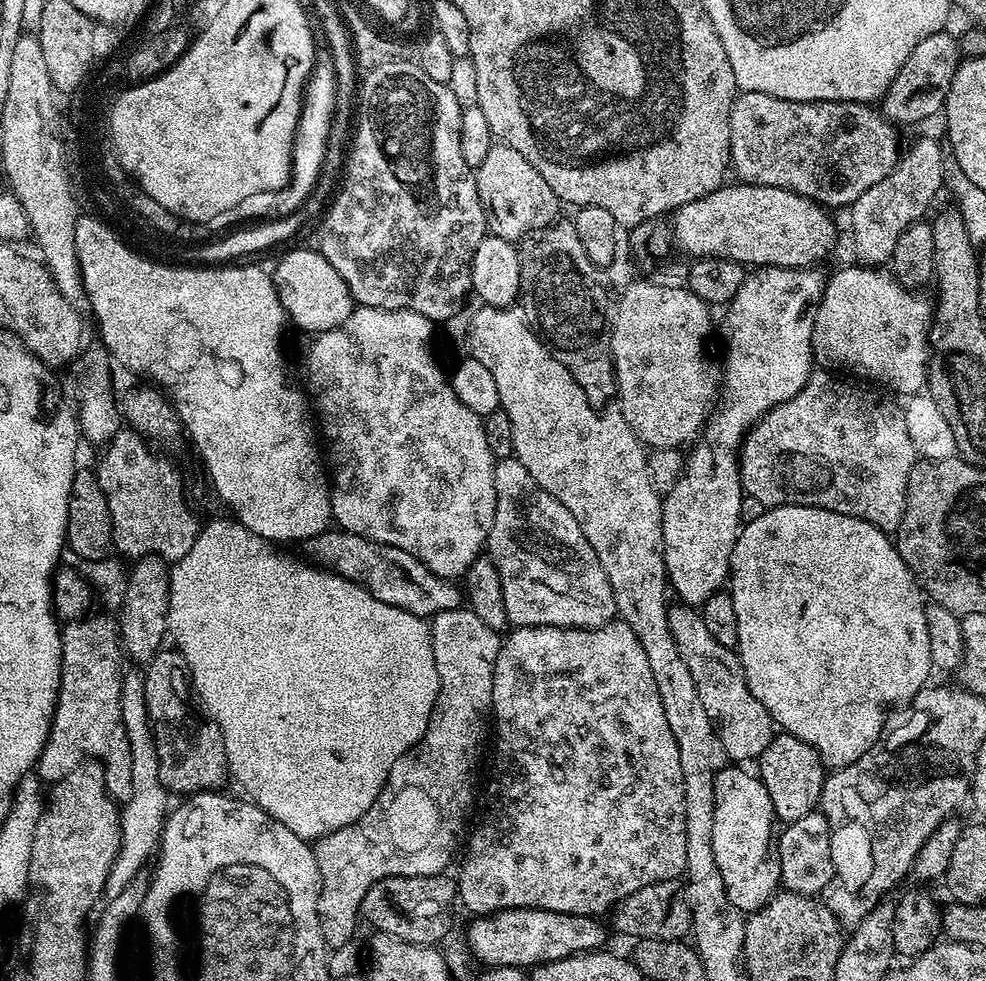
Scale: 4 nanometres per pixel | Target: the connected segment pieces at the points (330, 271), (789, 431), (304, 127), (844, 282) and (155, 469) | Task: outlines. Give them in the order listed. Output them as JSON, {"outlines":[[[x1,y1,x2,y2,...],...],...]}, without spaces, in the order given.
{"outlines":[[[315,247,296,248,275,263,272,282,276,285,285,317,291,323,293,320,304,332,319,334,350,318,354,307,350,290,346,282,342,282,342,274,338,274,338,270,334,270,334,266,330,266,330,262,326,262,326,258]],[[828,370,813,371,812,376,806,382,806,386,802,386,802,390,798,390,798,394,794,394,794,398,790,398,786,402,782,402,778,406,771,408,761,420,748,429,748,435,744,437,738,453,740,457,741,489,747,495,758,498,758,502,762,502,765,509,786,506,787,504,825,508,838,514,862,518,866,522,878,526,886,533,895,533,902,522,902,514,906,510,910,470,916,465,918,459,918,453,912,441,908,423,904,417,903,407,899,403,896,405,894,401,887,400,884,396,879,396,876,392,871,392,868,388,863,388,865,386,863,383,854,382,856,384,851,384,850,381,839,380,838,377,831,376,831,374,836,375]],[[318,16,309,19,312,40,315,42,315,62,304,87,304,101,301,104,299,122,293,129,291,174,286,187,280,189,275,206,272,209,277,216,290,216,299,212,315,187,327,148,327,136,335,110,335,70,334,58,330,52,324,18]],[[855,267,827,277,812,325,813,357,821,367,842,367,859,379,880,382,902,396,917,395,927,385,933,303,898,283,883,267]],[[122,430,114,434,109,444,103,445,100,461,94,464,99,486,109,502,110,522,113,523,113,545,115,551,124,556,139,558,158,555,165,562,175,562,194,546,202,527,202,520,196,517,194,509,188,505,188,496,184,493,184,480,180,472,164,456,159,456,153,445,138,432]]]}

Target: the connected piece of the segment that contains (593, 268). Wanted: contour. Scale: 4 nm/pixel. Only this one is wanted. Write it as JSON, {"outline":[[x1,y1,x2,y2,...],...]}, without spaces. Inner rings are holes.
{"outline":[[553,222,519,241,520,296,545,344,570,370,586,398,598,409,617,395,612,364,614,296,602,268,587,257,572,222]]}

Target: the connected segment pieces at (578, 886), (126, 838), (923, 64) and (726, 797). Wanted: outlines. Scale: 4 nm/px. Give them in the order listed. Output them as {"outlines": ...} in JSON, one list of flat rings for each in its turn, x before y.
{"outlines":[[[613,622,600,628,513,627,503,637,494,662,492,715,497,748,492,801,484,812,484,821,473,830,472,837,471,832,467,837,468,853,458,873,459,903,476,912,472,914,483,918,504,908,537,908,599,917,600,912,612,910,642,886,685,875,686,818,690,815,690,805,684,800,678,745,666,723,666,710,662,710,662,698,658,698,658,685,654,682,654,670,650,670,646,650,642,650,642,642,638,642,638,634,634,634,629,624]],[[128,670,124,673,122,726,126,726,126,738,130,742,130,774,134,790,120,814,120,849,104,887,105,893,112,898,123,894,132,879,145,871,144,863,153,859,170,811,170,793,158,774,158,750,154,746,154,734,148,721,144,677,139,671]],[[948,30,935,32,930,34,930,38,922,38,922,42,918,42,918,46,914,46,914,50,910,50,910,58,906,58,906,62,902,62,902,70,898,70,894,82,890,82,886,94,882,97,884,117,891,120,893,124,897,126,920,124,923,120,930,119,931,116,939,117,943,113,950,82,954,82,956,67,960,65,962,59,959,39,955,35,951,36,950,32]],[[744,766,728,767,732,768,721,767,714,778,714,802,710,806,710,815,714,818,714,859,725,883,726,898,740,913,751,914,767,904,781,887,780,857,774,854,778,843,778,821,774,802,770,802,770,794,766,794,766,786,759,775,755,771,747,772]]]}

